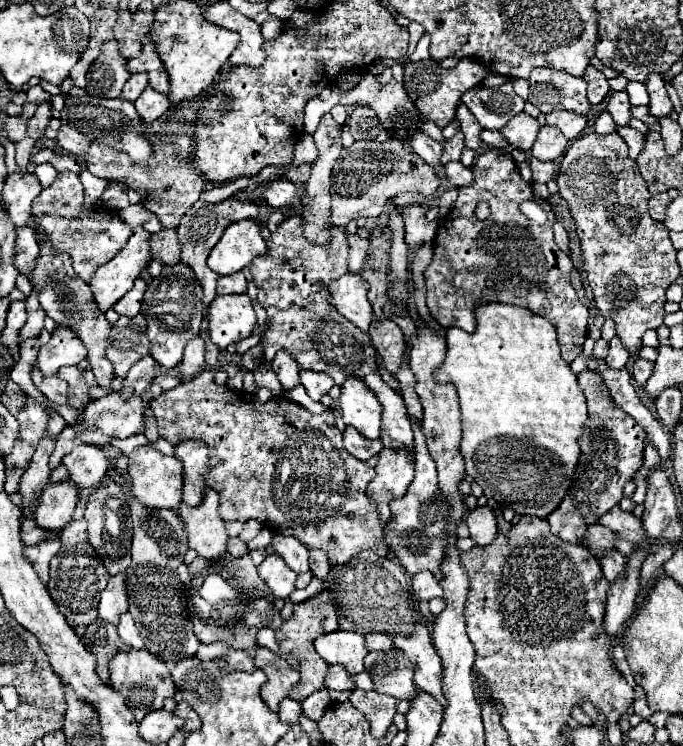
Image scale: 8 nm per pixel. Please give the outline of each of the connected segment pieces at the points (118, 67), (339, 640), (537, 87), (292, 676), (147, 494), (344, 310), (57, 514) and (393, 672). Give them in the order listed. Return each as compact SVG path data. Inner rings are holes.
M115 40L101 46L99 58L87 72L87 94L97 98L119 98L123 84L131 78L127 70L127 58L121 56Z
M331 632L315 640L315 650L327 664L341 664L351 674L365 670L363 660L369 654L365 648L365 636L357 632Z
M535 68L529 78L529 102L543 114L553 110L569 110L579 116L591 112L587 100L587 84L583 78L571 76L565 70Z
M259 648L253 658L255 666L267 674L267 682L261 686L261 698L273 712L277 712L279 702L289 694L293 686L299 684L299 672L267 648Z
M139 446L129 454L129 474L135 498L149 508L177 508L183 492L183 464L175 456L165 456L153 446Z
M347 272L339 280L333 280L329 284L331 302L343 314L349 318L357 328L367 332L369 324L373 322L373 304L369 302L369 286L361 274Z
M69 478L63 482L49 484L41 496L41 506L33 514L37 526L45 530L61 530L73 518L79 502L79 486Z
M397 648L383 652L383 670L371 670L375 690L401 700L413 700L417 686L413 682L413 664Z

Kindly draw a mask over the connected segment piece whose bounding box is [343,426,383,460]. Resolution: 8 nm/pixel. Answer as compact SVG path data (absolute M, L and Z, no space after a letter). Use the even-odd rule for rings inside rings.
M347 426L343 432L343 446L347 448L349 454L353 454L359 460L369 460L371 456L381 452L381 440L367 440L361 438L361 434L357 434L357 430L353 430L353 426Z

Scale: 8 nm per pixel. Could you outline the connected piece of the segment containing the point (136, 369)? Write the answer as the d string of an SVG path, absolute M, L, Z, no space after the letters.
M147 354L145 358L141 358L127 374L127 382L123 386L125 394L143 394L143 390L147 390L155 378L155 370L157 370L157 362L153 360L151 354Z

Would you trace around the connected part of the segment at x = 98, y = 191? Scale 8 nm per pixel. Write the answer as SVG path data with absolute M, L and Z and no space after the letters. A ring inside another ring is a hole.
M83 170L79 176L81 176L81 182L85 186L85 210L91 210L99 202L99 198L101 198L105 186L109 184L109 180L105 180L105 178L101 180L99 176L89 174L89 170Z

